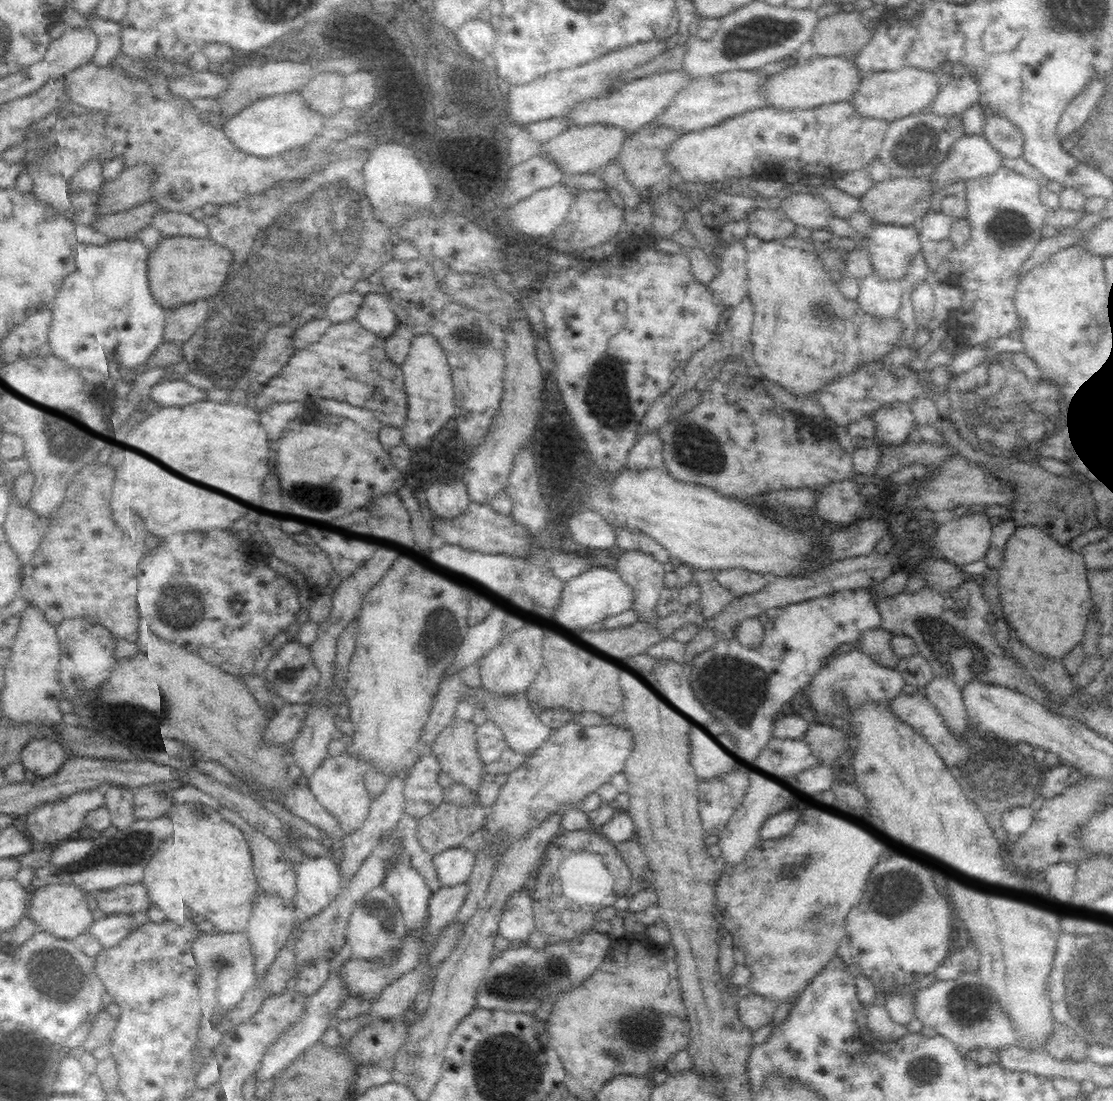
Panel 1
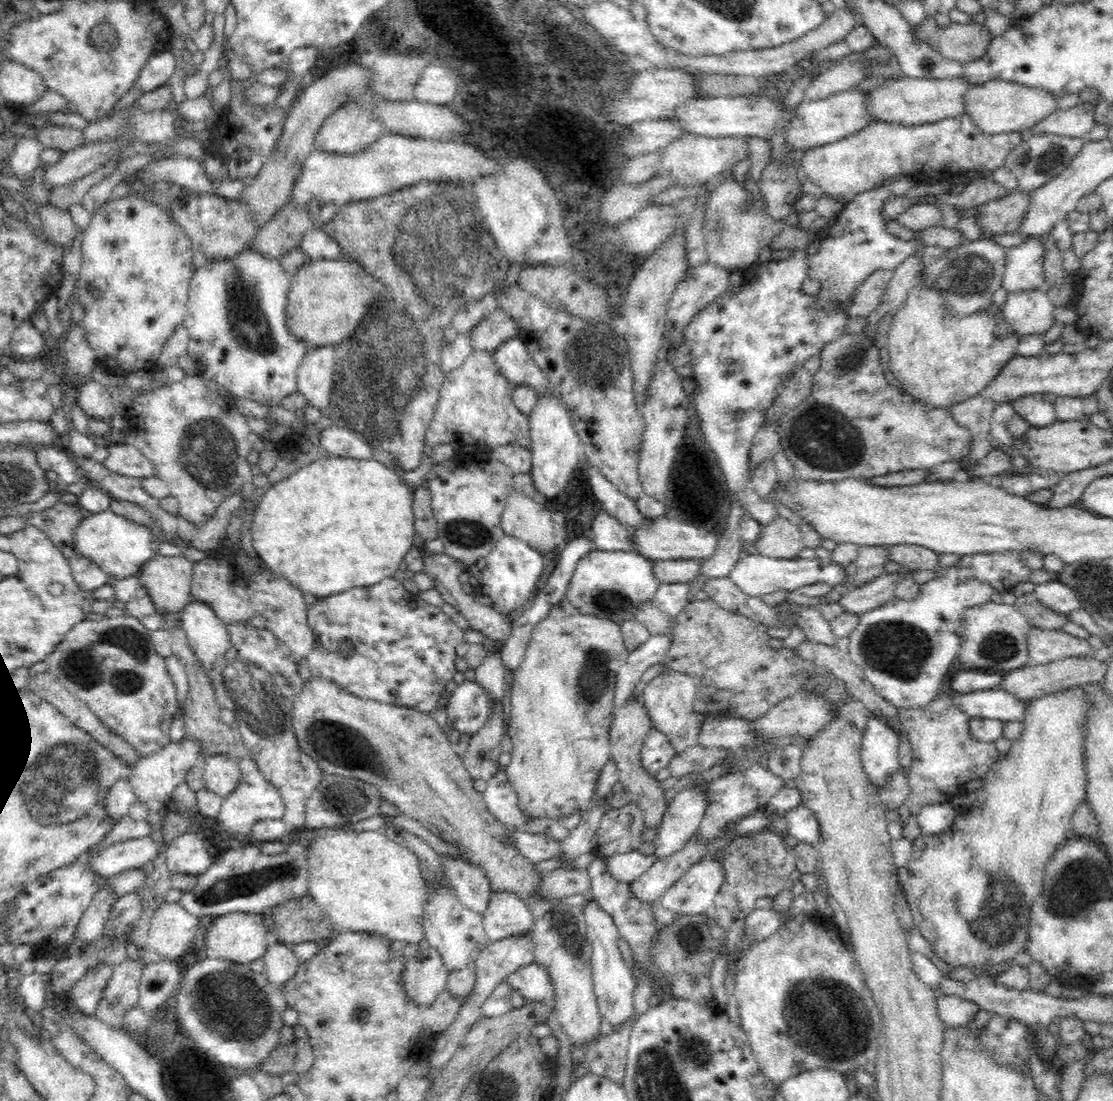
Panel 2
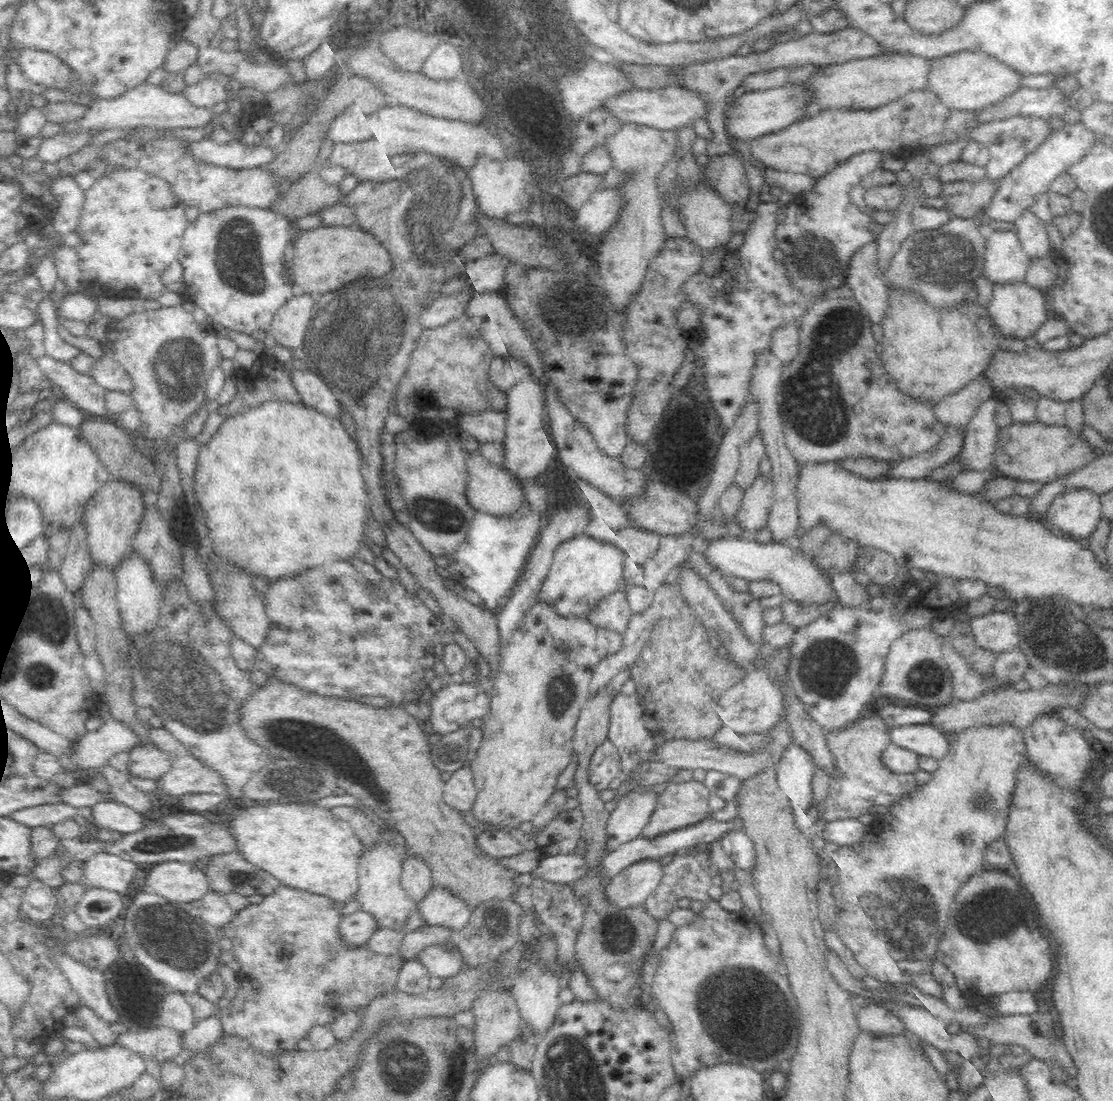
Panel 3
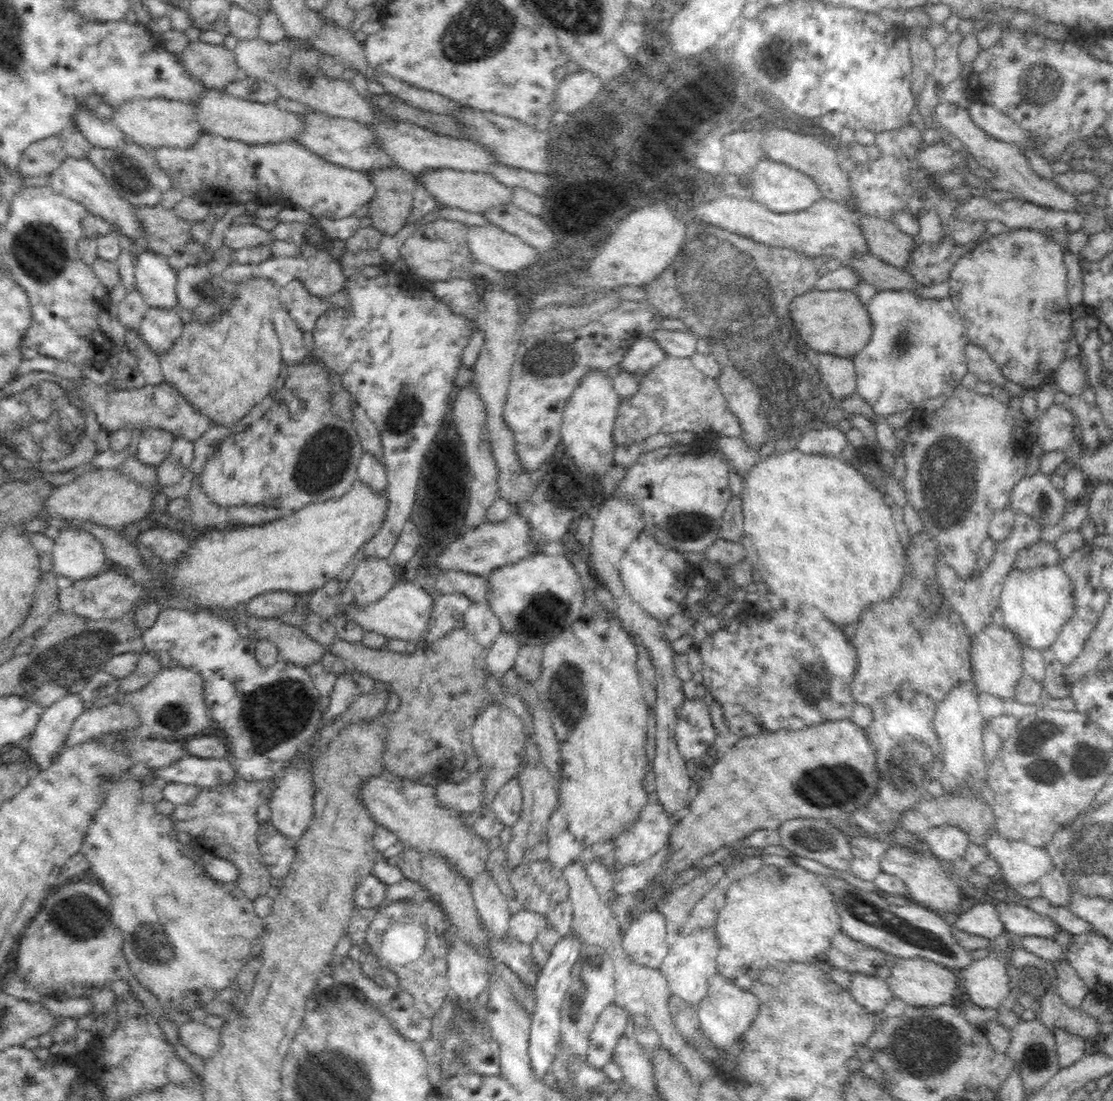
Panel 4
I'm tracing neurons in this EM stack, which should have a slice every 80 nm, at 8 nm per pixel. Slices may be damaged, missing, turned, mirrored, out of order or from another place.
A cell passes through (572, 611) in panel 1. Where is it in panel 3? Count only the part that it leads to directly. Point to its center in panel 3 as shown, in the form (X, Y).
(799, 578)

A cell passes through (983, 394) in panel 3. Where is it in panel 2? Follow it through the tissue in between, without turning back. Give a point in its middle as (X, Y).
(974, 414)

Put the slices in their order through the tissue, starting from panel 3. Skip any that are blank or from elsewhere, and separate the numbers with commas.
3, 2, 4, 1

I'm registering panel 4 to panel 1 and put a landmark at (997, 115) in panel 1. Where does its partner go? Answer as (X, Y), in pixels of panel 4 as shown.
(46, 137)

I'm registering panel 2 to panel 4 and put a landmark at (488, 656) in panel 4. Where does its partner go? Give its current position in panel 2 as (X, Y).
(672, 625)

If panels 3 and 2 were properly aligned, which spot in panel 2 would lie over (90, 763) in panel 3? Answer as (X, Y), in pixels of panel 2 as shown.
(169, 781)

